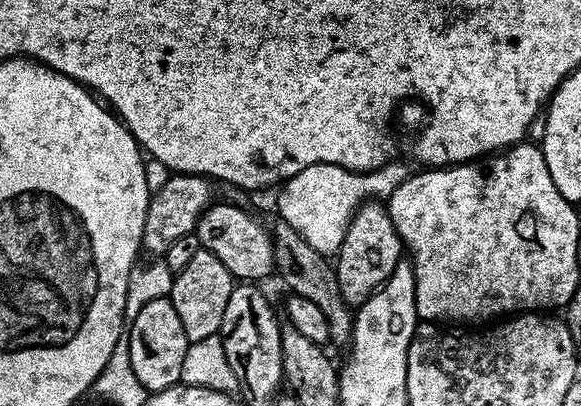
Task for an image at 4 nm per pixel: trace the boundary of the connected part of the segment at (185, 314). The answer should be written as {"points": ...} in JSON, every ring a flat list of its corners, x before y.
{"points":[[202,249,191,258,190,264,186,264,181,274,173,277,170,310,171,313,172,310,176,313,189,343,201,342,219,335,222,316,226,312,226,303,230,300,233,285,234,279,226,264,222,264,218,256]]}

